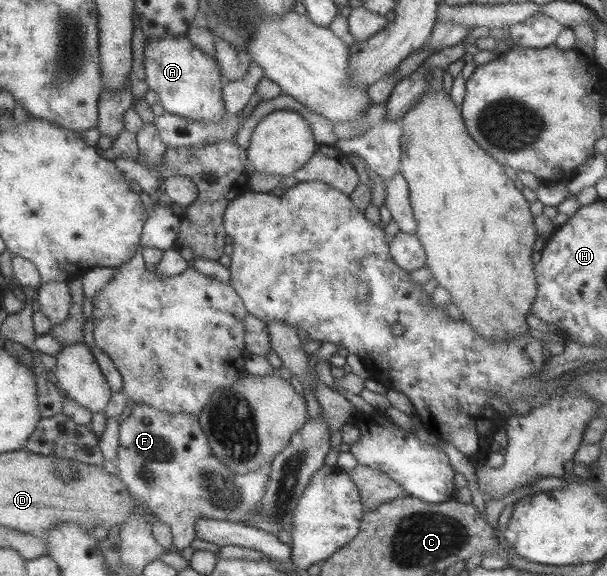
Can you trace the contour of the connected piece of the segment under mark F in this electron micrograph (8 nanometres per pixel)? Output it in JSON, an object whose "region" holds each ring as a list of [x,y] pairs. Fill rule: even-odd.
{"region":[[[131,404],[131,407],[125,412],[126,416],[119,419],[119,444],[114,462],[118,470],[118,478],[125,484],[131,496],[140,496],[146,502],[154,518],[166,522],[171,530],[174,548],[180,552],[196,538],[194,522],[198,518],[210,518],[244,525],[244,520],[250,514],[254,514],[264,494],[266,478],[270,472],[269,465],[246,474],[233,473],[210,452],[206,435],[202,432],[196,415],[170,414],[146,404]]]}

